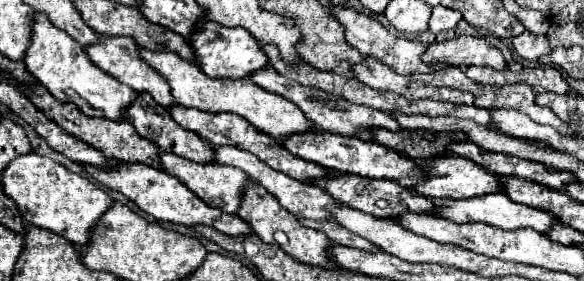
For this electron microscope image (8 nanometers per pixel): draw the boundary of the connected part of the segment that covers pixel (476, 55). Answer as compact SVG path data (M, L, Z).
M459 36L447 42L431 44L423 56L427 64L453 64L453 66L489 66L493 70L505 70L507 62L501 50L489 46L483 38Z

